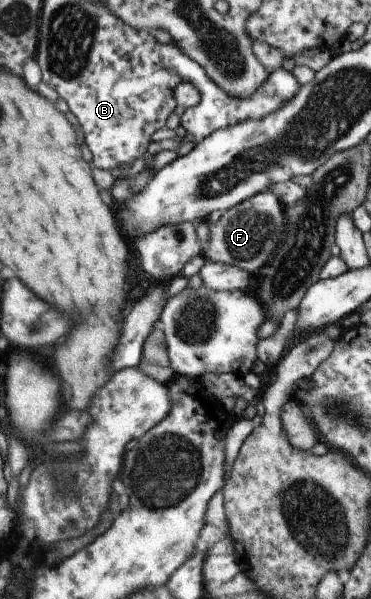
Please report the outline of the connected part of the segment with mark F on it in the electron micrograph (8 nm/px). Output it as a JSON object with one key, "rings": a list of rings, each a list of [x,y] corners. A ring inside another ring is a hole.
{"rings":[[[269,190],[253,195],[231,210],[226,210],[213,224],[207,224],[209,239],[203,256],[211,262],[233,265],[252,273],[263,266],[280,244],[283,234],[283,204]]]}

